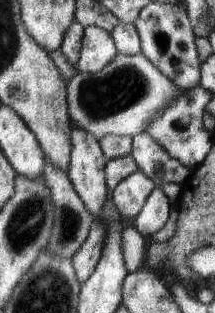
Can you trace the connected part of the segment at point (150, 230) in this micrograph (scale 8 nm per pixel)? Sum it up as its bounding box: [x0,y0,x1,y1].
[134,186,170,240]

